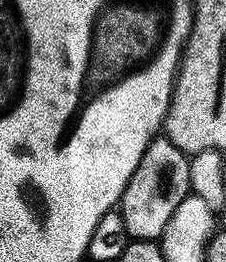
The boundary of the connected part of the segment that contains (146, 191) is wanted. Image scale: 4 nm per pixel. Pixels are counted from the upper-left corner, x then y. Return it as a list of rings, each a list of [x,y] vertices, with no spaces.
[[[161,135],[150,143],[118,206],[118,212],[126,219],[126,231],[133,242],[156,243],[163,238],[166,227],[170,227],[170,219],[174,219],[174,211],[178,211],[178,207],[182,207],[184,200],[192,193],[191,166],[189,154],[174,147],[167,136]]]

